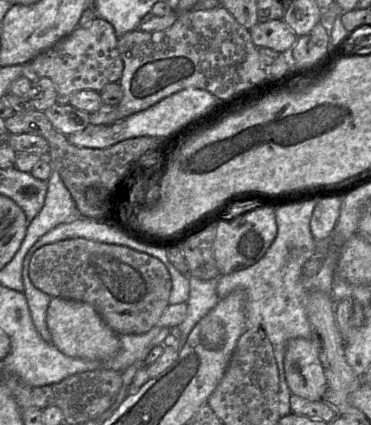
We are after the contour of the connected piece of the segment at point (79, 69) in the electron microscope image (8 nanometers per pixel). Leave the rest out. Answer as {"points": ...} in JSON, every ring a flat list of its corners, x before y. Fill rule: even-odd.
{"points":[[97,16,90,25,77,26,70,34,23,67,23,77,30,81,49,78,53,82,57,92,56,103,59,105,68,105,72,95,81,90,100,92,106,84,119,82,122,72,123,61,115,30,109,22]]}

